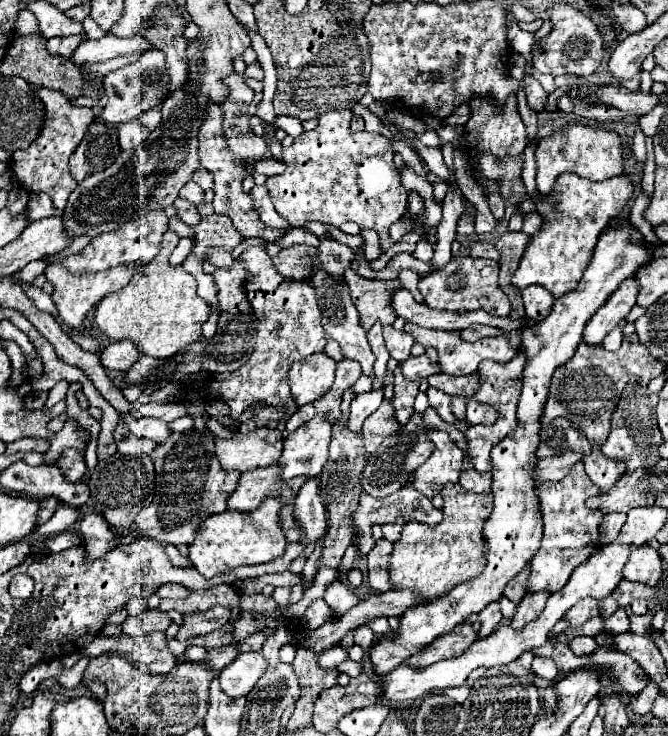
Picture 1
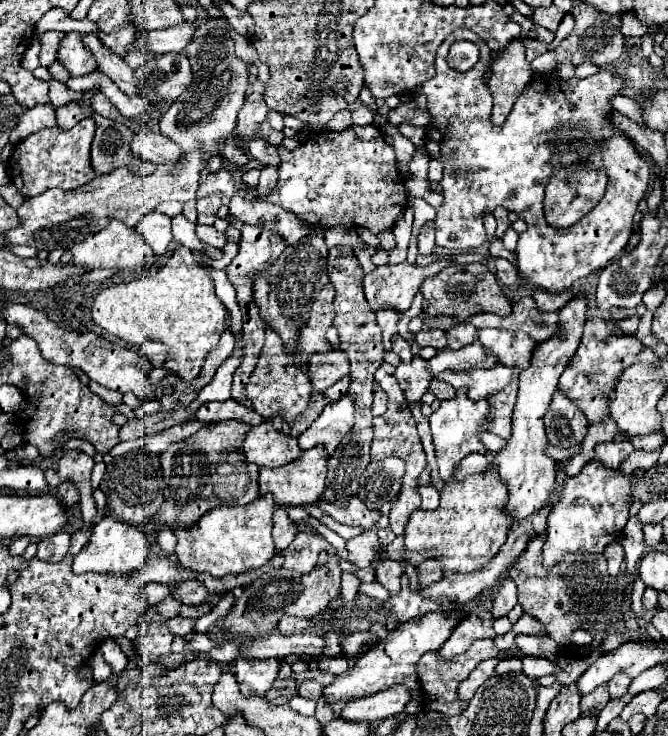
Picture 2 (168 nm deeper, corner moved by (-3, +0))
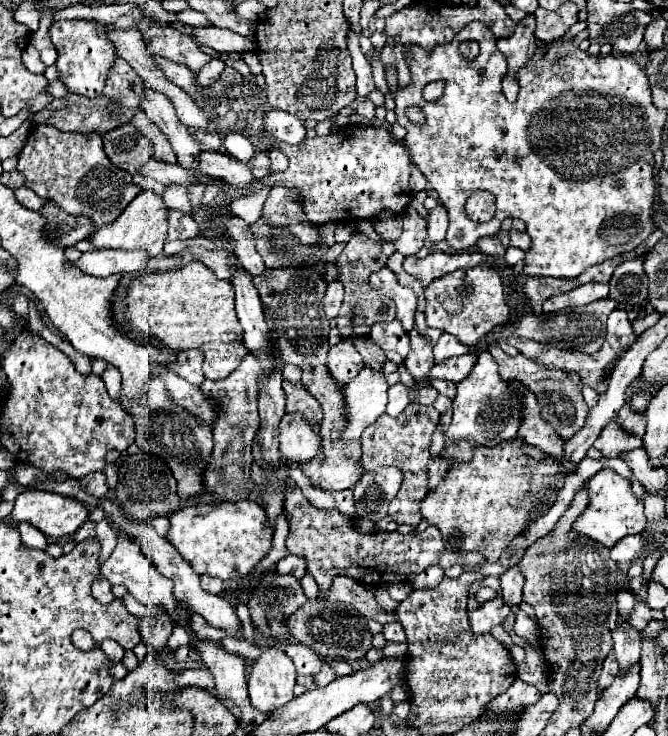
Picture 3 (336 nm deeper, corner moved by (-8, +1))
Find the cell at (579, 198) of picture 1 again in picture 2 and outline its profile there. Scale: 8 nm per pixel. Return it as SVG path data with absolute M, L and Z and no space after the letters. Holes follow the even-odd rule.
M470 29L450 33L436 53L436 77L416 89L426 95L426 111L430 123L426 125L426 151L430 159L444 163L444 177L440 181L444 203L436 209L436 245L466 251L482 245L482 213L486 209L504 207L514 211L528 223L518 239L518 269L530 285L552 293L562 293L572 287L576 279L588 277L604 269L618 257L630 235L632 217L638 203L646 195L650 167L636 151L632 139L614 131L610 123L612 97L624 87L624 79L614 69L600 69L596 75L562 81L552 73L536 73L522 95L516 99L512 113L502 127L492 125L492 93L486 83L490 47ZM468 39L480 47L480 61L466 73L450 69L446 63L448 49L454 41ZM590 163L602 167L608 177L606 193L586 217L568 229L556 229L544 219L544 187L552 177L554 165ZM456 173L470 173L472 177L452 177Z

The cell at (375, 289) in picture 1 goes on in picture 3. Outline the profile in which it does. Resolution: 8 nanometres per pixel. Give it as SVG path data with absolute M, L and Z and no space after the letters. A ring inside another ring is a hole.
M431 252L425 260L417 256L407 256L403 262L403 270L417 278L423 286L429 286L431 280L453 272L457 268L469 268L481 264L485 254L481 252L461 252L461 254L445 254L445 252Z

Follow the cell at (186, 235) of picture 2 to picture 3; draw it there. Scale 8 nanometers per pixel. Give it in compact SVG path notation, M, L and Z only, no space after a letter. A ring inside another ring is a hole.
M167 186L165 190L165 200L169 200L169 210L181 210L185 214L193 214L193 208L189 208L189 194L183 186Z

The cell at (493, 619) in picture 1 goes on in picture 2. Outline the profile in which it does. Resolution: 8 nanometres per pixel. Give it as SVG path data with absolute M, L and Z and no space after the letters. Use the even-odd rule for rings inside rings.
M504 577L502 583L500 583L500 587L494 593L494 607L492 607L494 619L508 615L514 609L516 603L518 603L516 585L514 585L514 581L510 577Z

